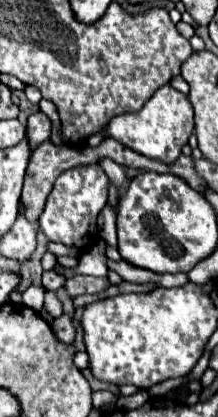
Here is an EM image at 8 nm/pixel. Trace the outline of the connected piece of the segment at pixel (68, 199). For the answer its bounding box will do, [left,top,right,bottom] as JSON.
[39,166,109,246]

